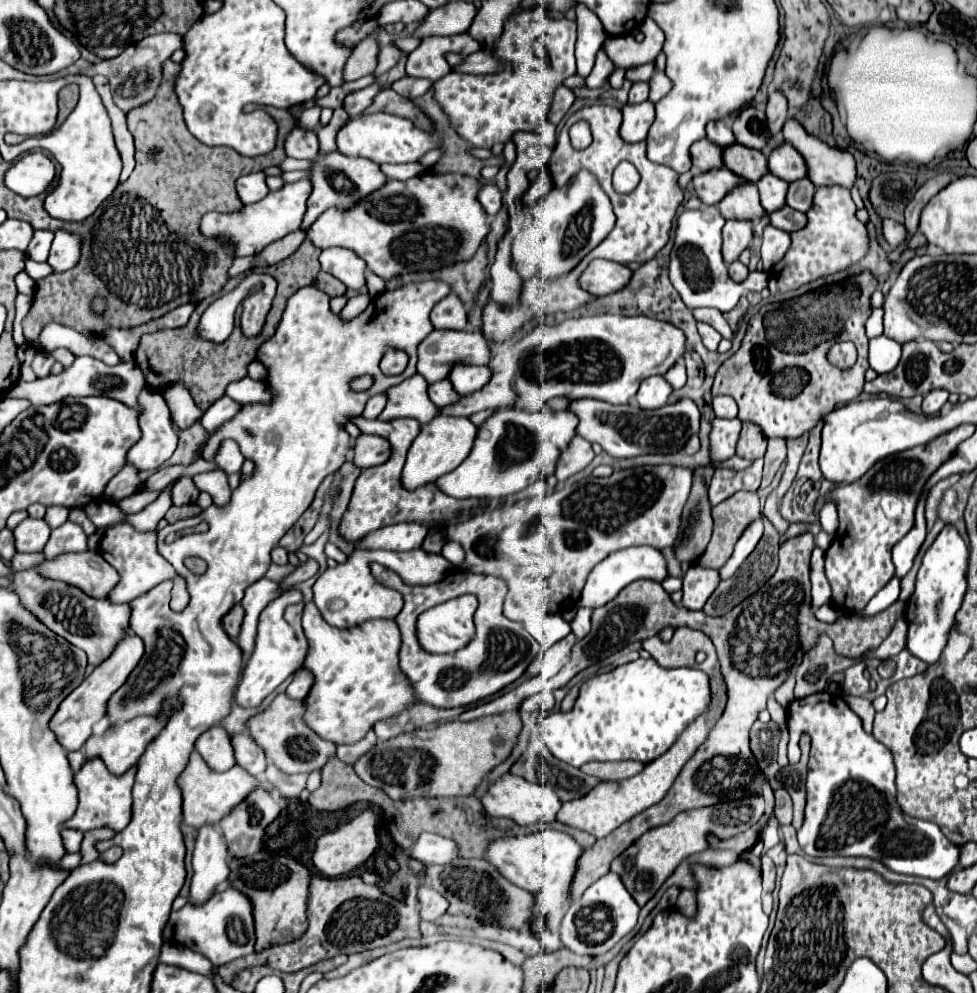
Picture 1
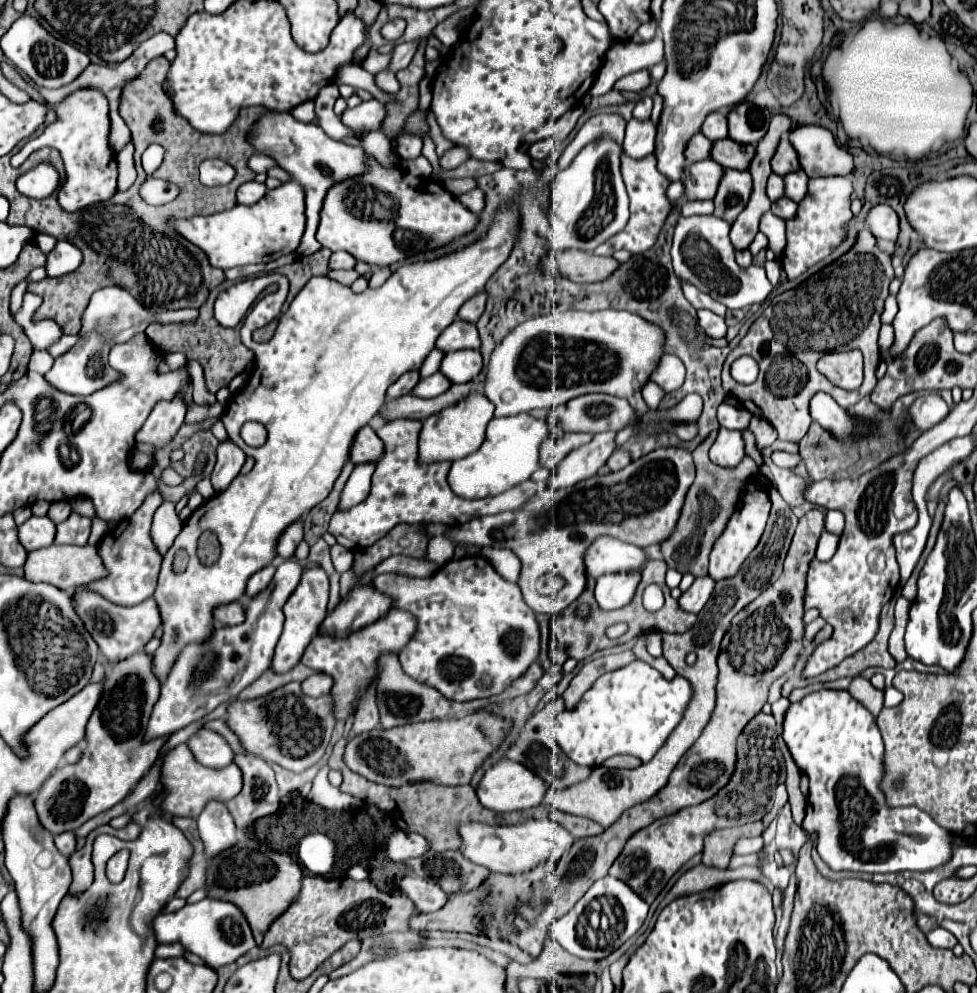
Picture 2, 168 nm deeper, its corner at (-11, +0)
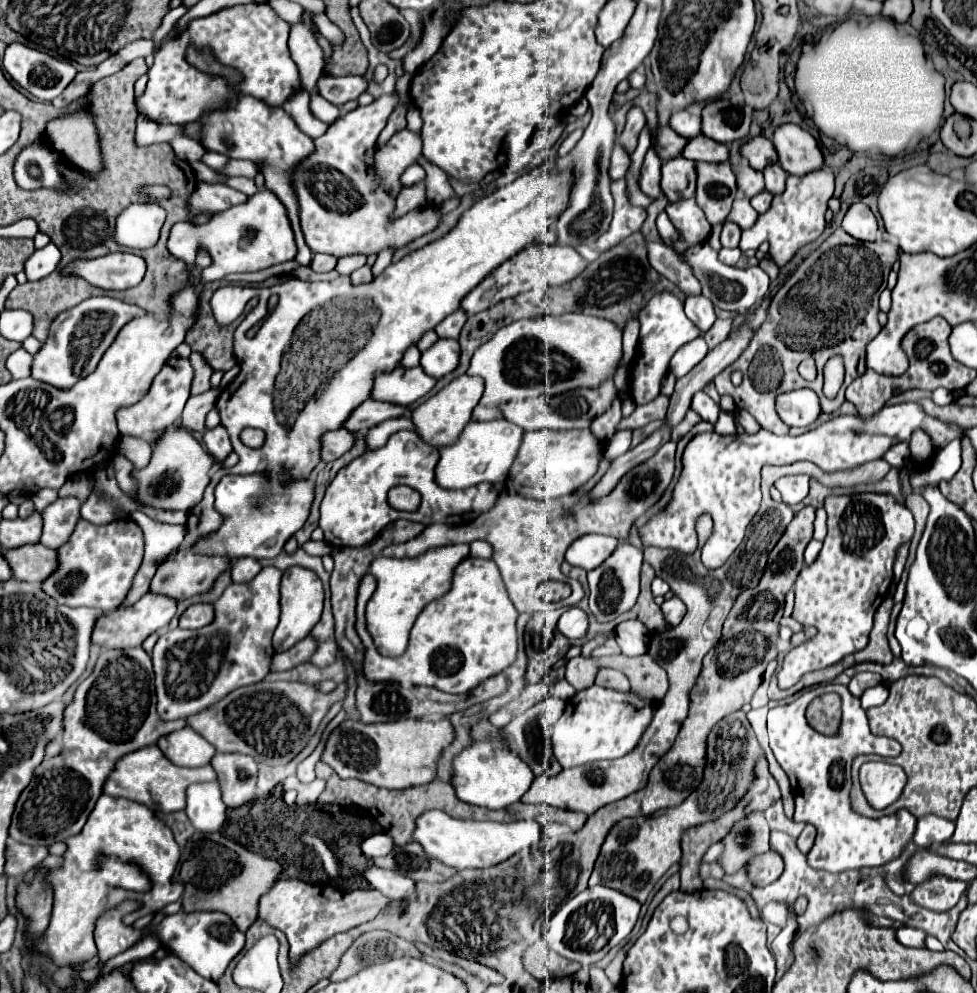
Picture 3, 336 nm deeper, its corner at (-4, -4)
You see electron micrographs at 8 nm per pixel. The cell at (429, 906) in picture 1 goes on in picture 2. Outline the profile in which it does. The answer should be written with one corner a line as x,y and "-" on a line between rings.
409,875
399,881
399,887
409,899
413,899
417,911
421,911
421,913
439,911
447,903
445,891
441,891
441,887
425,881
425,879

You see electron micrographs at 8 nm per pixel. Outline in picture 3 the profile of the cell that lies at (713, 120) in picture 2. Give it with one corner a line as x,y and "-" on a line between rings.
686,109
672,113
668,127
674,129
678,135
682,135
684,139
690,139
690,135
700,135
700,115
694,115

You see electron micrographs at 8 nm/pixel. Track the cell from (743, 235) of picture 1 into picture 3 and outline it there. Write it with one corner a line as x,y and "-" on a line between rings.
726,223
722,229
722,247
738,247
740,243
740,227
734,227
732,223

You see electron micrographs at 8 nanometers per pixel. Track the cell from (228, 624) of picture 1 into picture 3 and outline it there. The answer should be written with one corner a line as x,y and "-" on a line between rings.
196,603
196,605
186,607
186,611
178,619
178,627
182,627
182,629
196,629
196,627
204,627
212,619
214,619
212,605

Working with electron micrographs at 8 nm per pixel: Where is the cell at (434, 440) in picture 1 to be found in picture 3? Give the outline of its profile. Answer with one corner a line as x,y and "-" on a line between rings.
464,373
456,379
452,379
436,395
426,399
422,405
418,405
412,411
412,421
418,427
416,429
418,435
434,447
450,445
452,439
458,439
458,431
462,431
462,427
466,427
466,423
470,421
472,409
478,405
480,397
482,397
482,391
484,391
484,381
480,377
472,377
472,375

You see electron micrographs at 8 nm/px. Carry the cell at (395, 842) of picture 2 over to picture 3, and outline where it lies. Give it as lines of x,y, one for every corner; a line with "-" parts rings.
376,833
376,835
370,835
366,837
362,843
360,843
360,849
366,857
380,857
380,855
388,855
390,853
390,847
394,847
394,841
386,835
386,833

